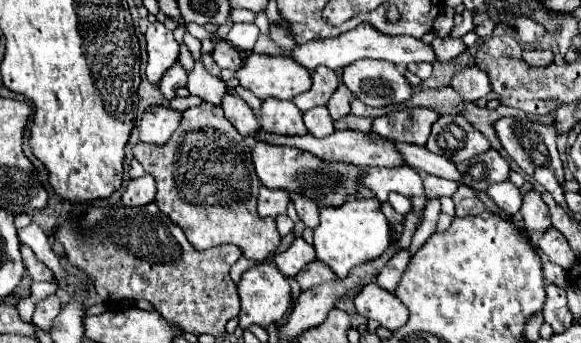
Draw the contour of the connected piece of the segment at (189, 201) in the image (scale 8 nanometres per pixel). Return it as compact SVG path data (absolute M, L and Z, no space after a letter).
M201 102L199 106L189 108L167 144L157 146L139 142L137 146L133 146L133 156L145 168L145 172L151 174L157 182L155 204L159 206L159 210L183 228L185 236L191 240L195 248L207 250L219 244L237 244L243 250L245 258L263 260L279 246L281 236L277 232L275 220L261 218L255 210L261 182L253 168L251 148L245 142L245 138L237 132L237 128L225 118L221 106Z

